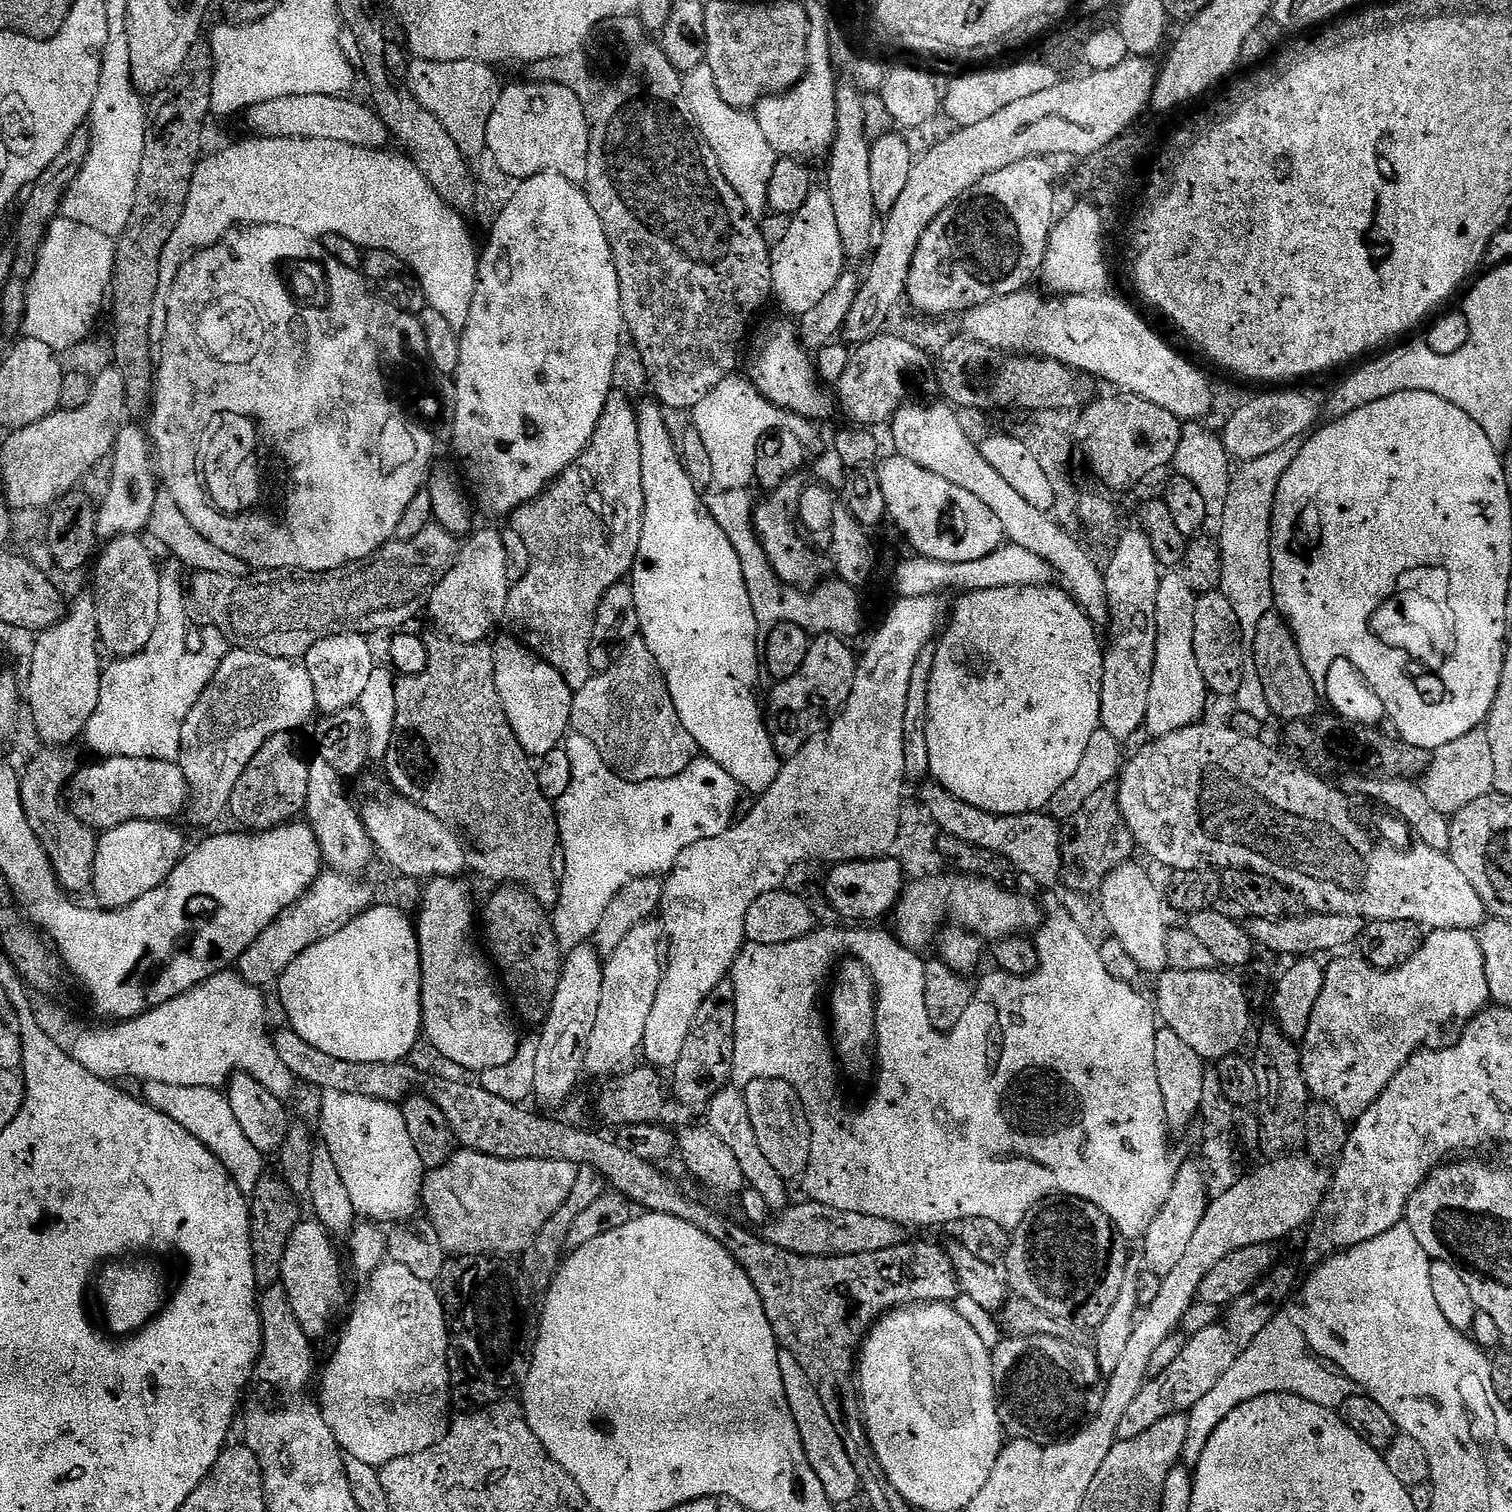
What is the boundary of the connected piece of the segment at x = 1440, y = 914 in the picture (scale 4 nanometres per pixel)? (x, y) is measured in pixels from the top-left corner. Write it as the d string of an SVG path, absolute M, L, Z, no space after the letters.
M1425 847L1416 856L1404 851L1404 896L1409 907L1432 920L1435 929L1466 929L1477 931L1488 915L1482 898L1458 869L1449 853Z

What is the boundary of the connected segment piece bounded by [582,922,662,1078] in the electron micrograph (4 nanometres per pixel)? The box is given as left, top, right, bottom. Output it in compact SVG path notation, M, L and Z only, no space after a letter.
M645 922L634 926L630 934L626 934L626 942L618 946L607 957L604 964L604 981L598 1002L598 1022L594 1022L594 1034L590 1034L588 1048L584 1052L583 1075L608 1078L617 1071L619 1064L624 1064L632 1055L641 1051L646 1034L646 1018L650 1018L650 1010L654 1006L654 998L658 994L662 975L662 929L659 923Z

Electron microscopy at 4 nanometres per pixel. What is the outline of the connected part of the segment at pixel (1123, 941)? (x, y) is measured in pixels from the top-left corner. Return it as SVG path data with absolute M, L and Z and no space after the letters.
M1131 858L1112 868L1098 885L1100 904L1104 907L1104 920L1110 931L1116 935L1124 952L1144 972L1157 974L1168 968L1166 954L1166 923L1156 884L1148 877L1148 872Z

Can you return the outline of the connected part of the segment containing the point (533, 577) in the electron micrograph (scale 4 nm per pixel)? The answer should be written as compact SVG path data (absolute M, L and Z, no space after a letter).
M614 390L608 395L608 401L604 403L604 409L600 415L600 421L596 423L596 429L592 434L592 440L588 447L574 461L566 471L560 473L552 481L550 487L541 492L535 500L529 500L527 504L521 504L515 512L511 513L512 528L520 535L520 540L524 543L524 548L532 552L532 561L528 564L528 573L520 581L511 585L508 594L508 607L506 609L507 623L512 623L515 635L521 644L536 655L542 657L547 664L554 666L562 674L562 678L573 690L586 686L586 682L593 676L590 666L590 646L592 645L592 635L594 634L594 622L596 621L596 611L602 602L602 598L614 585L621 583L631 573L632 564L636 561L636 547L640 541L640 531L644 521L644 491L642 490L642 454L640 453L640 426L641 421L636 420L636 412L632 409L632 404L628 401L628 396L620 390Z

